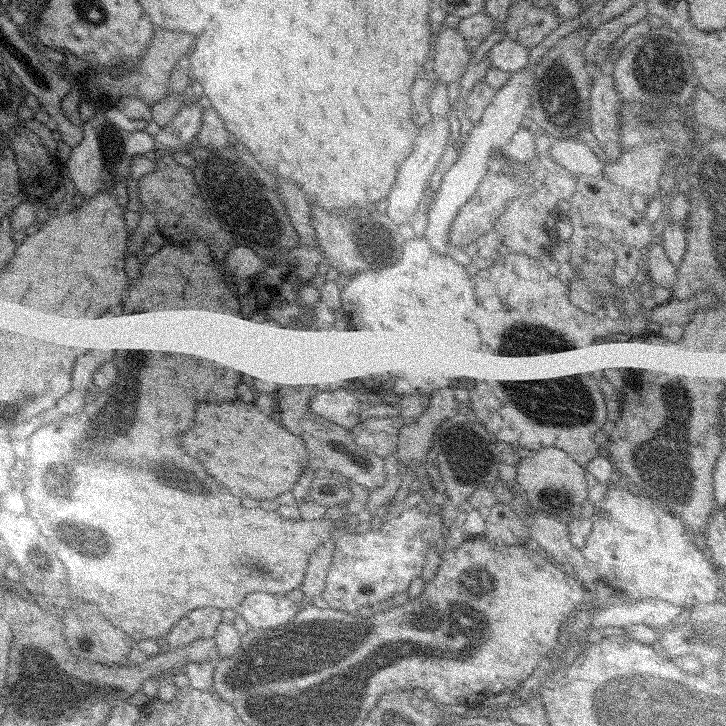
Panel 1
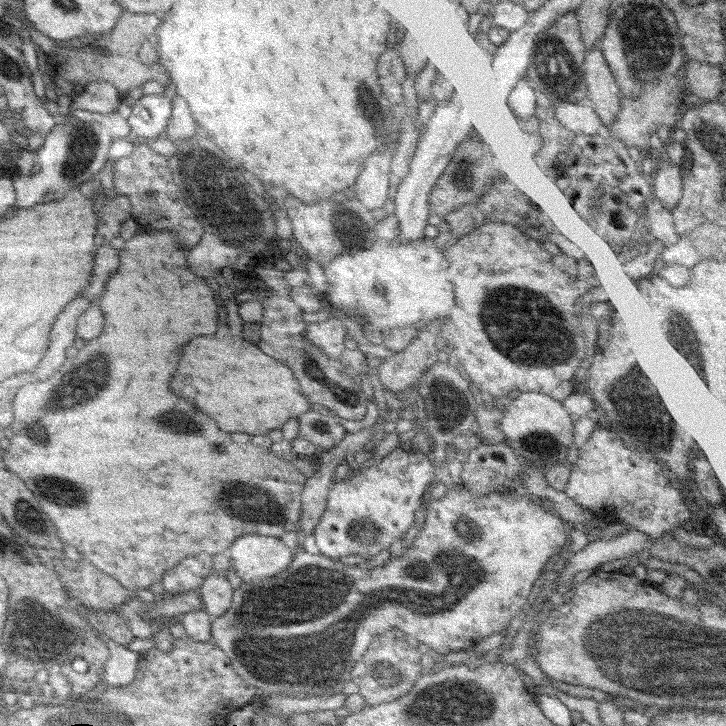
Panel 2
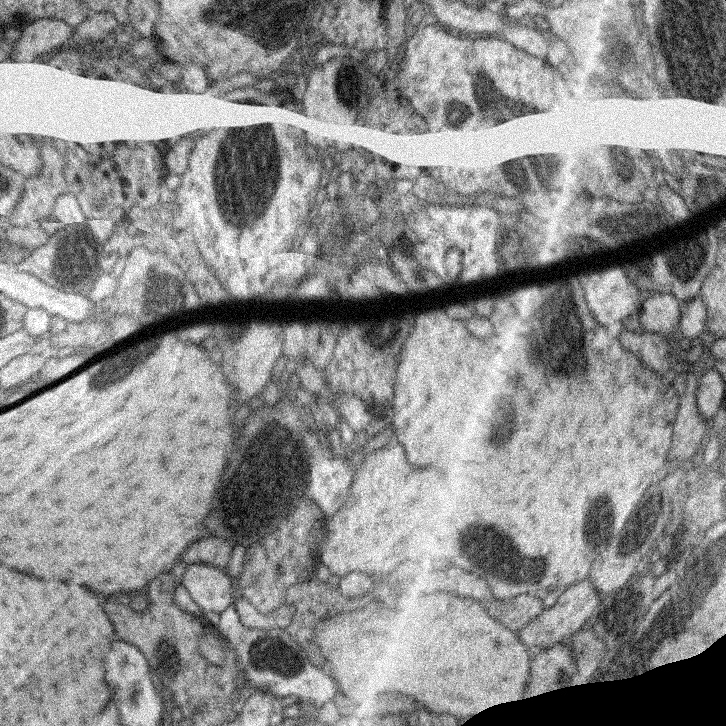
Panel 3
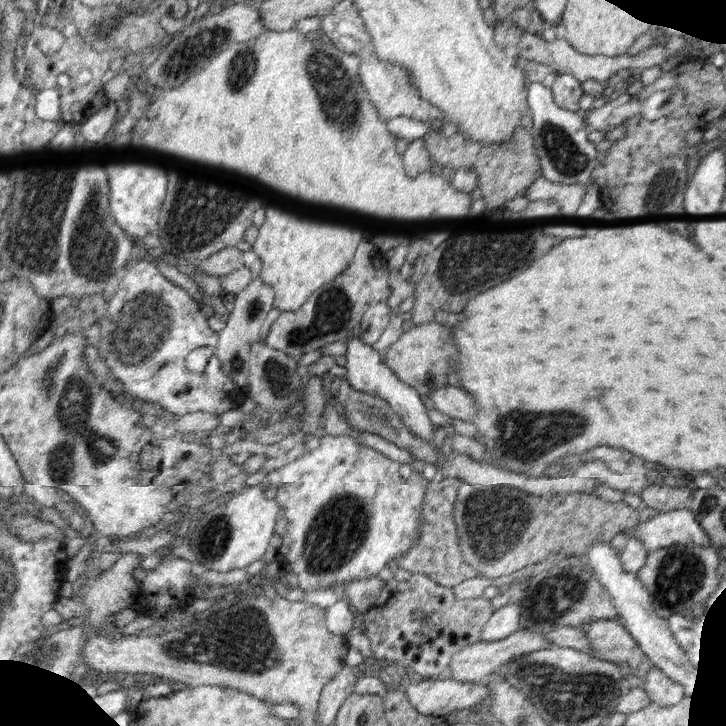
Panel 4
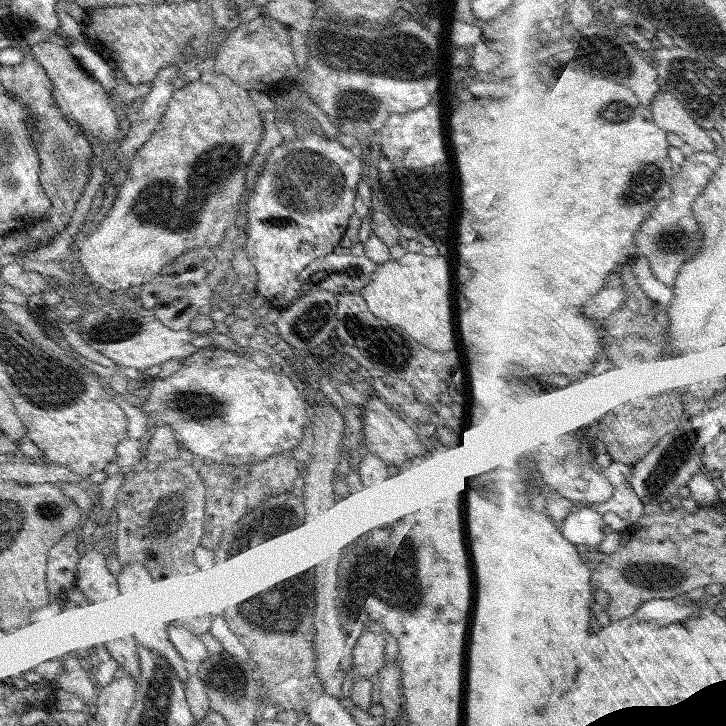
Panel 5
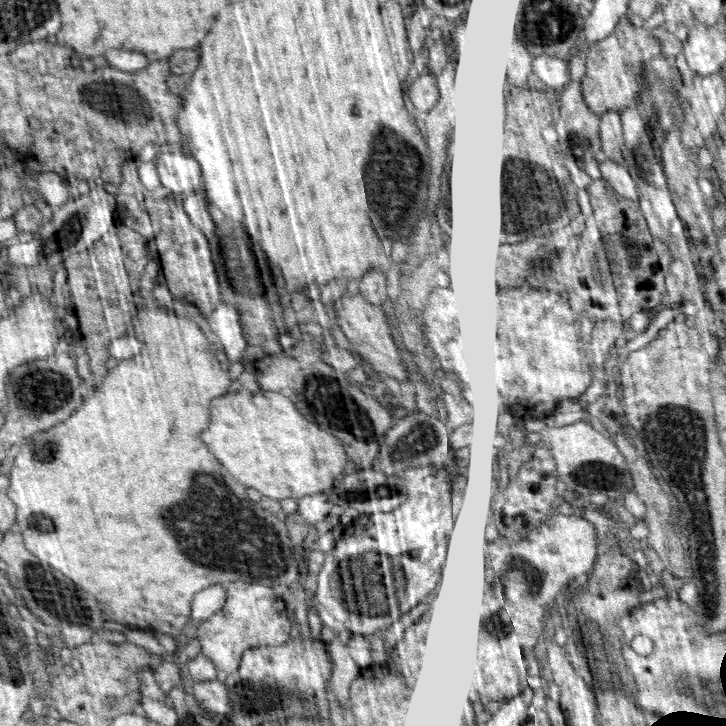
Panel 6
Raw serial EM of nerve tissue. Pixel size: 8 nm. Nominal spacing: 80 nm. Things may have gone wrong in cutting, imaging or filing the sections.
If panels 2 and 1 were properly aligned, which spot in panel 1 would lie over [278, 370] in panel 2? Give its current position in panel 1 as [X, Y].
[293, 438]

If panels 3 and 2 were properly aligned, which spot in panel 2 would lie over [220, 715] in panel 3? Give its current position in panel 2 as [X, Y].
[41, 81]

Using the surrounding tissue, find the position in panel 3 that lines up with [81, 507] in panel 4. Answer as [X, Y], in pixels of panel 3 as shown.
[455, 36]

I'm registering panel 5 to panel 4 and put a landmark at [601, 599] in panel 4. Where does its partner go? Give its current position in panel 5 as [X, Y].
[241, 725]

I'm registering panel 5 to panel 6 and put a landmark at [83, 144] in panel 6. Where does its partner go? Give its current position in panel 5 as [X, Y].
[677, 531]

